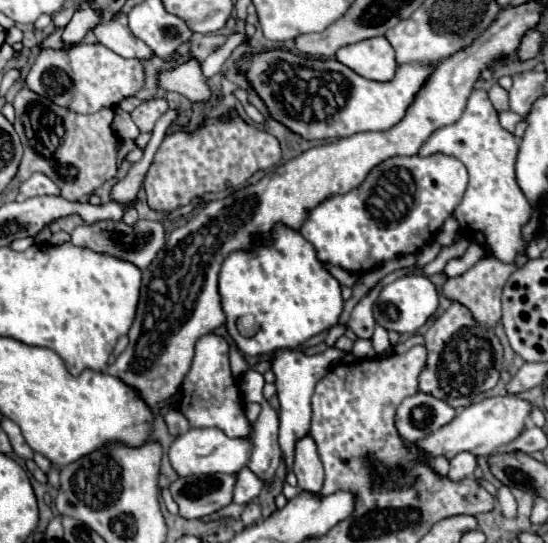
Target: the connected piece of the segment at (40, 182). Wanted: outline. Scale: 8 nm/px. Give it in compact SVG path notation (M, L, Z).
M33 173L31 179L25 181L19 187L17 199L19 201L25 201L25 199L31 199L31 197L37 197L37 195L59 195L59 187L47 175Z

